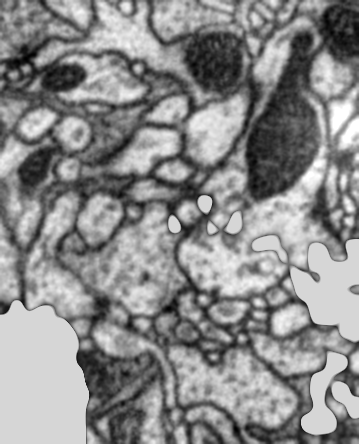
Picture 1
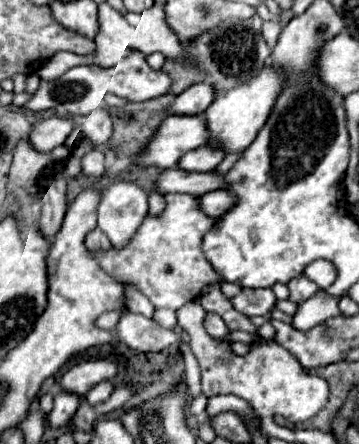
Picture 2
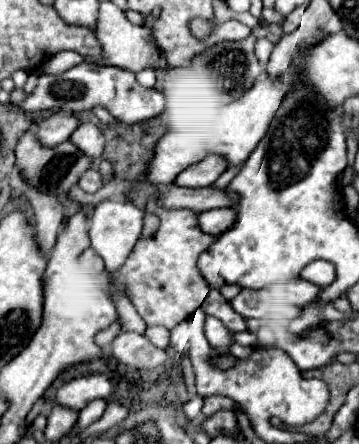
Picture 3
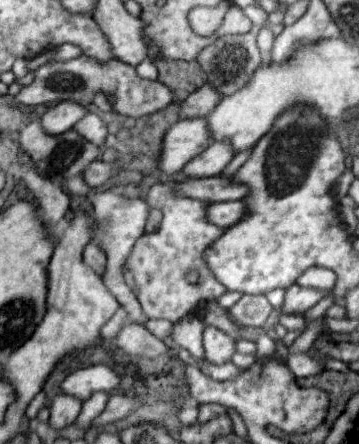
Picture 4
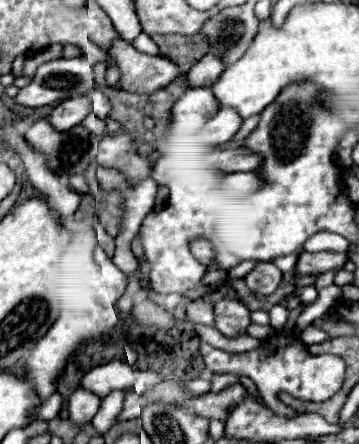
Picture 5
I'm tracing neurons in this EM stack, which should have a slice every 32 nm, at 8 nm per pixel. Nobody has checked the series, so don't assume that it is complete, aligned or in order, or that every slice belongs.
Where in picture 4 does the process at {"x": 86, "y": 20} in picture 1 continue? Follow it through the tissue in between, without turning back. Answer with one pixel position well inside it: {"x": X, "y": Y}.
{"x": 82, "y": 1}

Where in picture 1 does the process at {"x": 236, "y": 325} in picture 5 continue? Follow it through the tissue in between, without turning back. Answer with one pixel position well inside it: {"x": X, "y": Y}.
{"x": 185, "y": 332}

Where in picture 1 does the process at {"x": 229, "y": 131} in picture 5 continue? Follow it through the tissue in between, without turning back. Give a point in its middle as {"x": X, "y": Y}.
{"x": 176, "y": 172}

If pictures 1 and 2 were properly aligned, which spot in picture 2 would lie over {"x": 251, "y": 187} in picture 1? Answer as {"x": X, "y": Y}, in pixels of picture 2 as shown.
{"x": 273, "y": 176}

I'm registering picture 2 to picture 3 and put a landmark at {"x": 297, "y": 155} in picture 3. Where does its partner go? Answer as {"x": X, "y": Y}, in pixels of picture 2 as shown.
{"x": 300, "y": 153}

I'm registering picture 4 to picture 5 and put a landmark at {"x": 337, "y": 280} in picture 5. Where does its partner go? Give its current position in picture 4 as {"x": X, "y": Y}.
{"x": 326, "y": 314}

